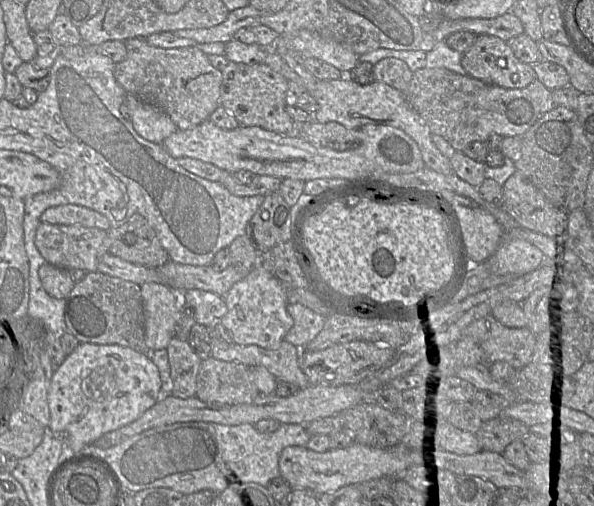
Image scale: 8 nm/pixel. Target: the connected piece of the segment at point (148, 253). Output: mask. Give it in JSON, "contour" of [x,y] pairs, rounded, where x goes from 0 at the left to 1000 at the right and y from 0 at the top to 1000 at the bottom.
{"contour":[[[234,421],[224,423],[202,449],[185,449],[180,466],[182,498],[214,518],[264,530],[286,514],[261,455]]]}

